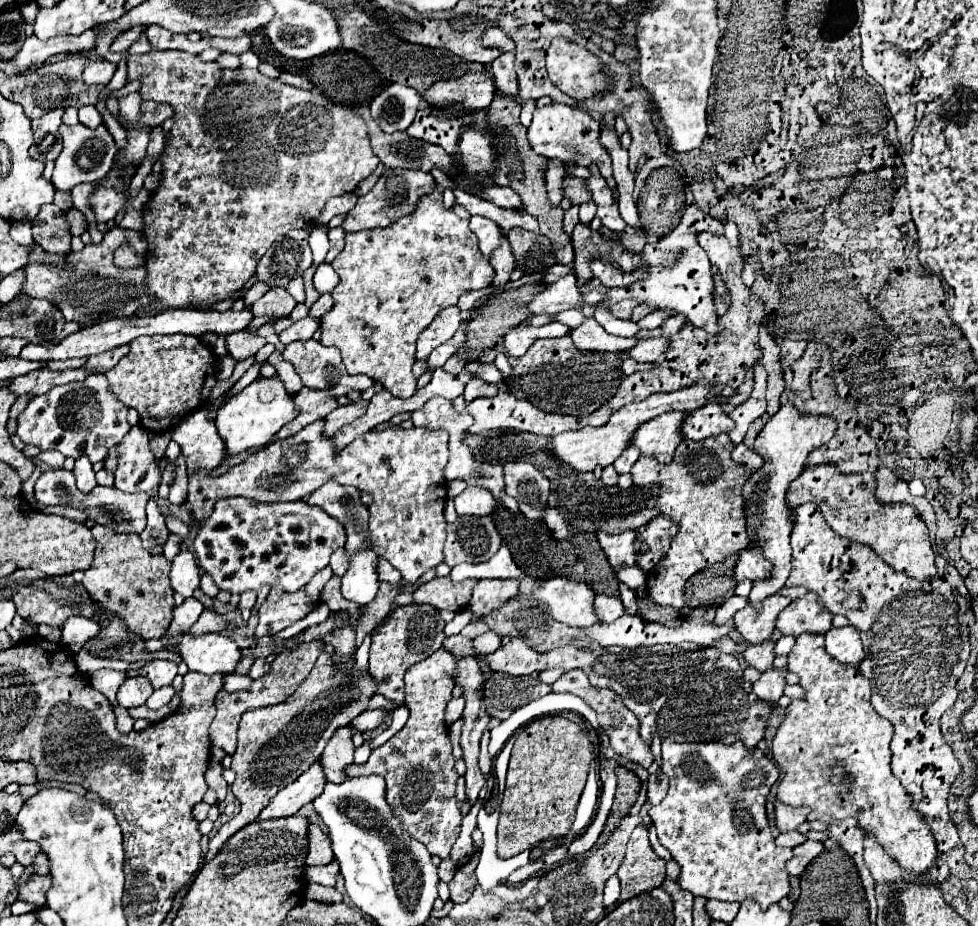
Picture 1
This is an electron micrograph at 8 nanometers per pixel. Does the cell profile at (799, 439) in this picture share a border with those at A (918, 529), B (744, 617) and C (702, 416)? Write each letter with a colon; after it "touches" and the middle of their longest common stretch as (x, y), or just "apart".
A: touches (788, 487)
B: touches (762, 603)
C: apart

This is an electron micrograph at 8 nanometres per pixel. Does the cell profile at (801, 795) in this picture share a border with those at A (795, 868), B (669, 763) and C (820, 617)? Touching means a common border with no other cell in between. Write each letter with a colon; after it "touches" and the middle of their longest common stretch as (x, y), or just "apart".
A: apart
B: touches (775, 764)
C: touches (810, 632)

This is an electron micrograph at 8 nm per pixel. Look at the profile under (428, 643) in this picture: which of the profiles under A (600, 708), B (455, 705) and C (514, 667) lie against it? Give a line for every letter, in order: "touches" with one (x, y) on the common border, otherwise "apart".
A: apart
B: apart
C: apart

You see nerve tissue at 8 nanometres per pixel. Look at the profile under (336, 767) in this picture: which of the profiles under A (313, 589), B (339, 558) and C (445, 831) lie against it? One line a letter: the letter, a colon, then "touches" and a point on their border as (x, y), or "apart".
A: apart
B: apart
C: touches (346, 769)

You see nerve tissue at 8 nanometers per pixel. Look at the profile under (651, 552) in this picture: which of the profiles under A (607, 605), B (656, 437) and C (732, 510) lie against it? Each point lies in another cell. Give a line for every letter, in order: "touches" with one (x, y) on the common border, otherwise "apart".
A: apart
B: apart
C: touches (672, 539)

